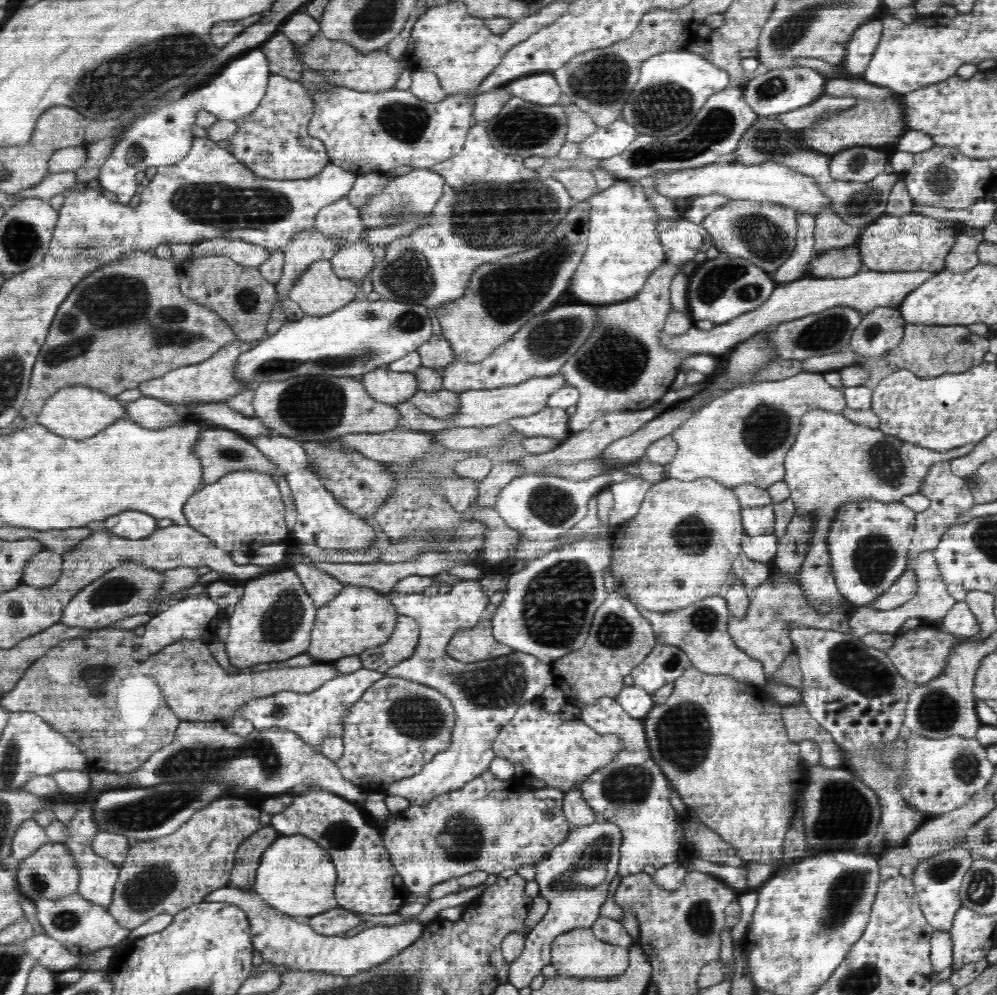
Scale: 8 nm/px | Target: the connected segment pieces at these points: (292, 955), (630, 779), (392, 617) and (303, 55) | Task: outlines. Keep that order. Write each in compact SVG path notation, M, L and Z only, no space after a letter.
M230 885L208 894L204 902L224 902L240 906L248 917L248 934L252 937L252 948L262 952L263 960L272 964L282 964L282 966L294 968L294 971L304 973L334 974L342 977L359 974L400 954L401 950L416 942L424 930L422 923L410 921L394 927L374 925L354 936L346 936L343 933L336 936L324 936L314 931L309 924L304 924L303 921L298 922L295 917L280 913L269 906L258 894L245 893Z
M609 696L582 706L580 712L582 720L598 734L618 734L623 739L623 750L618 757L592 773L580 788L589 808L620 828L623 842L618 874L621 877L639 874L647 865L660 869L673 863L685 863L689 854L685 831L680 816L671 805L668 777L651 757L643 721L632 718L617 699Z
M344 585L344 588L317 610L317 617L306 653L317 662L332 662L344 656L354 656L384 644L392 637L399 616L388 597L372 588Z
M279 30L260 48L266 55L272 75L280 75L301 82L304 72L310 69L312 72L320 73L324 77L325 84L332 84L334 87L344 86L358 91L377 92L393 88L398 78L402 76L404 68L408 67L406 59L401 58L400 61L396 61L382 49L362 54L347 42L332 40L320 33L313 35L308 42L294 43Z

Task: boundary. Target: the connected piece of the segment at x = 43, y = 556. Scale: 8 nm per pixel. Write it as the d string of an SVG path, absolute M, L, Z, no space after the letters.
M45 548L34 554L22 570L22 584L42 588L58 582L62 574L62 555Z

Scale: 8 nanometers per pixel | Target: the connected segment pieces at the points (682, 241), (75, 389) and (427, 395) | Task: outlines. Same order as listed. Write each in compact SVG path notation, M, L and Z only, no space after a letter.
M658 216L656 233L660 237L660 243L664 247L666 260L677 265L687 263L690 265L692 259L698 252L706 252L712 248L712 237L703 224L694 224L689 220L667 221Z
M76 384L65 387L50 396L42 406L42 411L37 417L37 423L61 437L84 439L99 434L117 422L118 419L125 419L127 416L124 403L103 394L100 390Z
M445 389L436 392L418 390L410 401L432 418L448 419L457 414L459 394Z

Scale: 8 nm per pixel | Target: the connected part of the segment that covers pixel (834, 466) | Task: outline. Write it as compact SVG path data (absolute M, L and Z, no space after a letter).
M814 409L802 416L800 431L784 458L784 481L789 487L789 498L796 512L815 513L815 530L807 556L799 568L799 582L803 583L806 597L817 604L820 611L828 611L845 600L832 576L826 544L826 533L837 508L849 502L868 499L884 503L901 502L910 494L920 493L920 486L930 466L966 456L974 450L974 444L940 452L910 444L884 434L880 429L855 424L842 414Z

